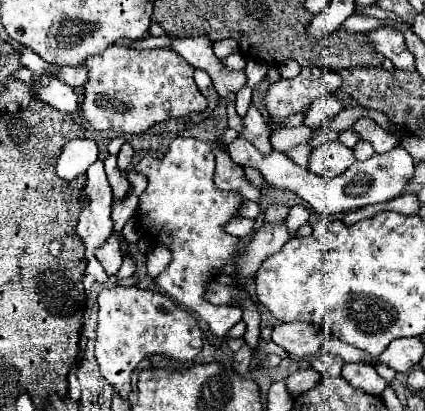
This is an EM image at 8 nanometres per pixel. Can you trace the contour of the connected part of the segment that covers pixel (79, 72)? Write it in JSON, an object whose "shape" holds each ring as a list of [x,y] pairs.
{"shape":[[[71,66],[71,68],[63,68],[63,80],[73,86],[73,88],[81,88],[87,82],[87,68],[85,66]]]}

